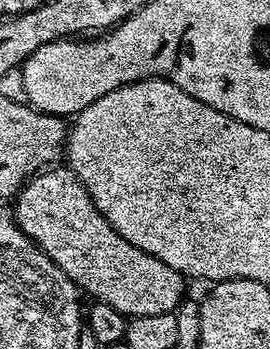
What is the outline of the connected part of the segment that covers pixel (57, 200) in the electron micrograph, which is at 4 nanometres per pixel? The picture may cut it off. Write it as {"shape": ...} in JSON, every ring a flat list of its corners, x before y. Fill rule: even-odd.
{"shape":[[53,166,38,172,17,193,16,204,19,230,23,230,33,245,43,250,82,293,90,292,96,303,115,306,119,314,132,318,176,312,186,299,186,277,171,270,167,262,159,262,159,258,139,250,139,246,131,246,131,242,99,214,95,202,68,167]]}

